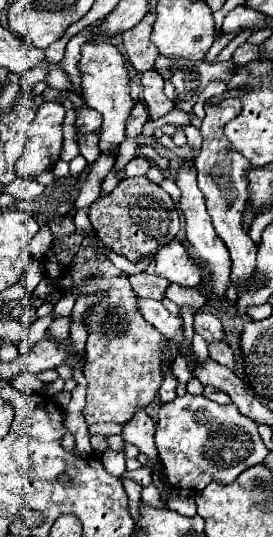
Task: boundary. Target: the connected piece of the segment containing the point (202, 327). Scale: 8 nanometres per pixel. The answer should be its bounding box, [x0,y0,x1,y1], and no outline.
[193,311,225,343]

